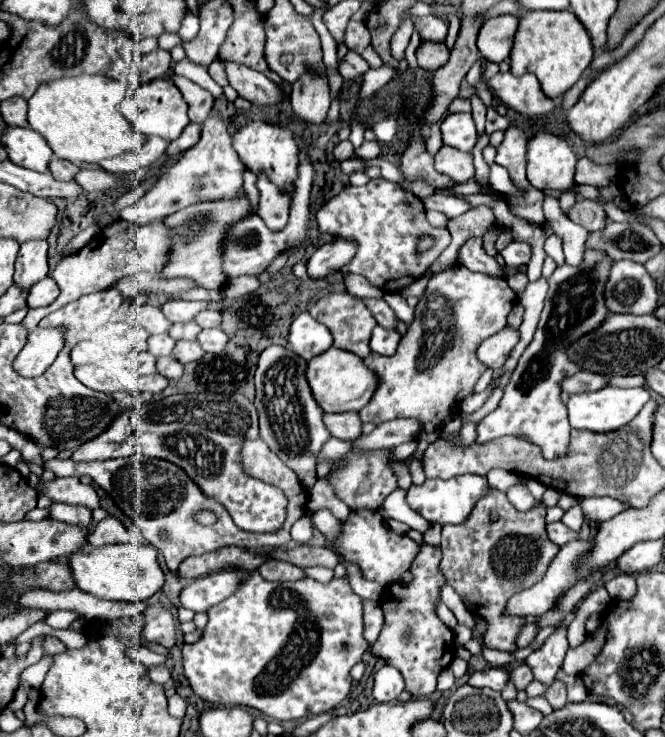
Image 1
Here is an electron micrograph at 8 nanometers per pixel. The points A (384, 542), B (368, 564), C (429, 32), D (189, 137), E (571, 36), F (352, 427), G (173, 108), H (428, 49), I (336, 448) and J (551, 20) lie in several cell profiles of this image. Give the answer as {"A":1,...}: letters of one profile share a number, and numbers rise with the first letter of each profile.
{"A":1,"B":1,"C":2,"D":3,"E":4,"F":5,"G":6,"H":7,"I":8,"J":4}

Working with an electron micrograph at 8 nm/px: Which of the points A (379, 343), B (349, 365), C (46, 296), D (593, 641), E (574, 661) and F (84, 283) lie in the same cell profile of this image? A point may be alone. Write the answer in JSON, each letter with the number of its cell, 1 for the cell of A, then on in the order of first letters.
{"A":1,"B":2,"C":3,"D":4,"E":4,"F":5}

